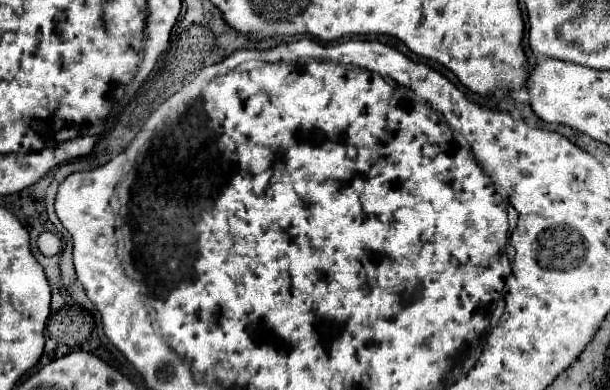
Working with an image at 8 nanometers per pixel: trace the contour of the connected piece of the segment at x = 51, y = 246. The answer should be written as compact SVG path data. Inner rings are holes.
M41 233L37 239L37 245L39 245L39 251L47 257L57 255L61 251L61 239L55 233Z

